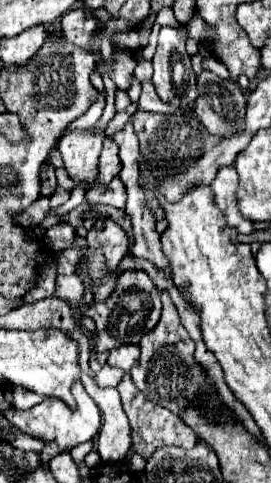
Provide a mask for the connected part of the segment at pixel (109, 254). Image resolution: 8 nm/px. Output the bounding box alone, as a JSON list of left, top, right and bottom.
[85,218,128,270]

